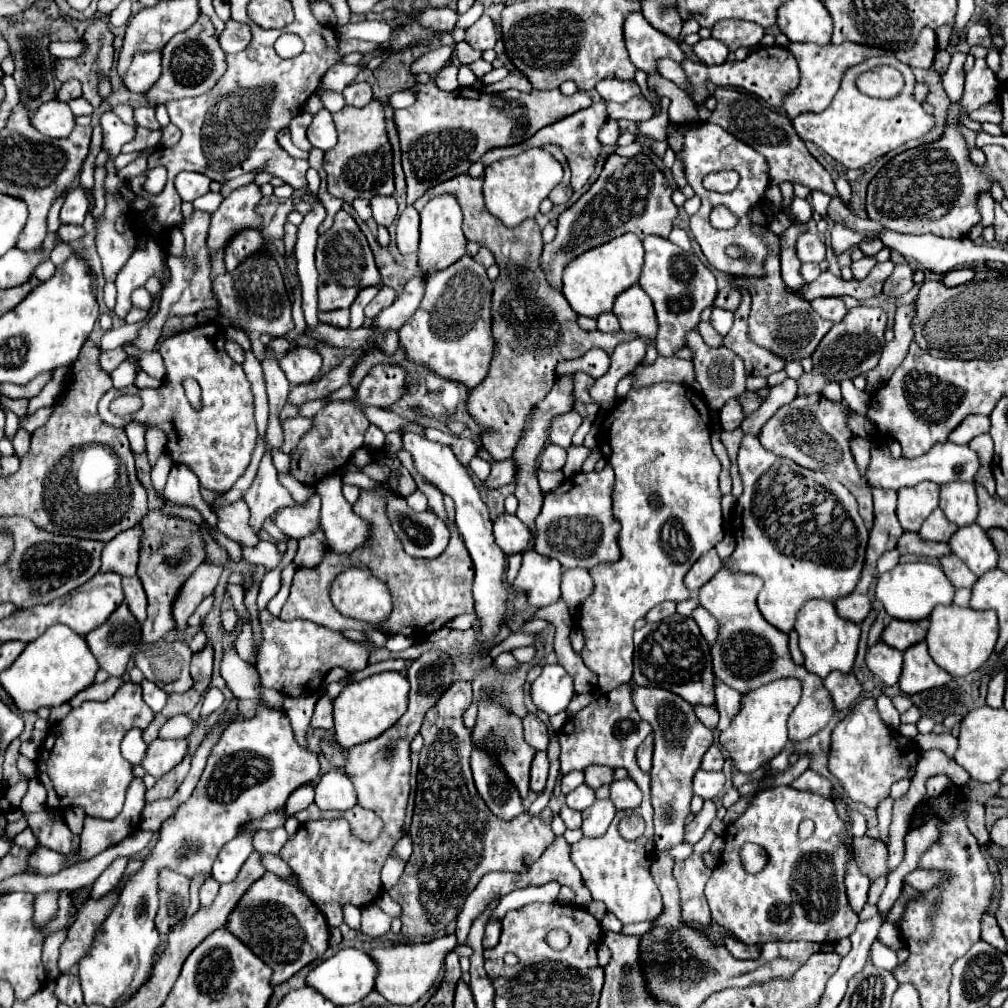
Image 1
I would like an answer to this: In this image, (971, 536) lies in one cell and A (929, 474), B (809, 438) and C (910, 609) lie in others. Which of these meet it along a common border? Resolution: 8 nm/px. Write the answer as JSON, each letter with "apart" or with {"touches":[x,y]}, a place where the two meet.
{"A":"apart","B":"apart","C":"apart"}

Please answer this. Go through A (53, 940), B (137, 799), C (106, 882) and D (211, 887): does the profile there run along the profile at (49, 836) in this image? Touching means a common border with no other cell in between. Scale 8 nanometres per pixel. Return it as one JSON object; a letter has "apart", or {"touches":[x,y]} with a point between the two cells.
{"A":"apart","B":{"touches":[79,842]},"C":"apart","D":"apart"}

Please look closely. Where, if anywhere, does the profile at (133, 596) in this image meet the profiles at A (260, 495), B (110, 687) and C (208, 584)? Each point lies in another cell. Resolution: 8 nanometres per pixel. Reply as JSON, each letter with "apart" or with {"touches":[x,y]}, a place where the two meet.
{"A":"apart","B":"apart","C":"apart"}

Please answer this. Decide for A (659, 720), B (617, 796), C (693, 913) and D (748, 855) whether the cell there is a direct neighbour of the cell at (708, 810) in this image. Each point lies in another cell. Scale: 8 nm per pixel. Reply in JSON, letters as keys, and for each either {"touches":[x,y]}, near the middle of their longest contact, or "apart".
{"A":{"touches":[683,833]},"B":"apart","C":{"touches":[702,835]},"D":"apart"}

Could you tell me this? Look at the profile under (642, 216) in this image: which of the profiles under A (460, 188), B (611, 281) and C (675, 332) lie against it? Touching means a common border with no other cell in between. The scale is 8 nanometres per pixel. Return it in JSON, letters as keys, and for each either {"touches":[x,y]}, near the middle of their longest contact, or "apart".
{"A":{"touches":[544,272]},"B":{"touches":[593,248]},"C":{"touches":[654,235]}}

